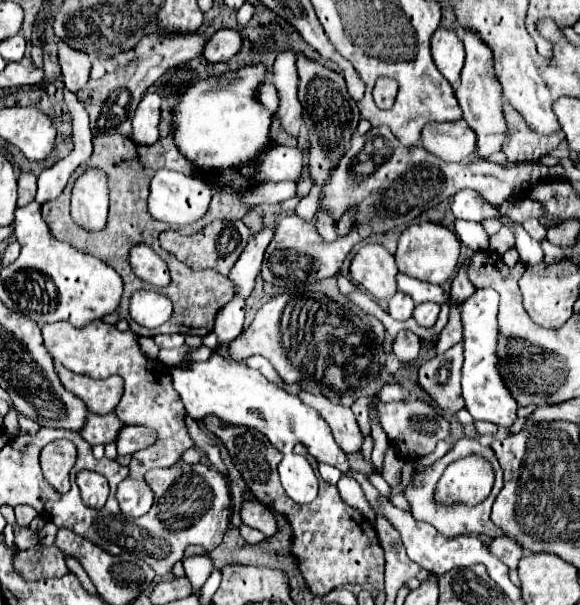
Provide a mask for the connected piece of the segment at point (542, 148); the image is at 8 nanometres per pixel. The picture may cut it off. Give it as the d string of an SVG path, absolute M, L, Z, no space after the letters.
M503 103L503 115L505 115L505 121L509 127L509 139L503 143L501 151L507 155L507 159L511 163L539 159L539 157L547 155L549 149L555 149L559 145L559 141L563 139L563 133L551 135L551 137L537 135L535 131L531 131L527 127L523 117L517 115L517 111L513 107L509 107L509 103Z

